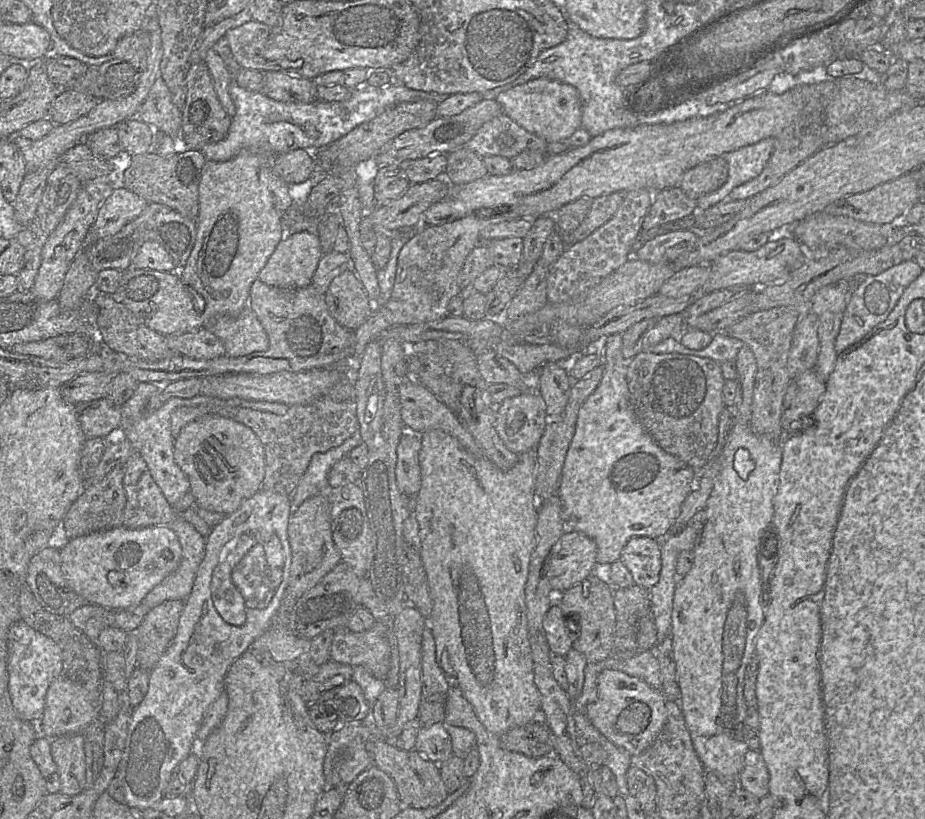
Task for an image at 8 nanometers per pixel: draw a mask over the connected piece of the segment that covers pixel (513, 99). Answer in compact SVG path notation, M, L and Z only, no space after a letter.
M537 78L500 93L495 99L502 111L528 132L547 143L561 142L581 127L582 105L572 85L548 78Z

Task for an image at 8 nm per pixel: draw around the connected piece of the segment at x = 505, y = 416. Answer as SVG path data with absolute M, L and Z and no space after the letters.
M535 390L504 400L495 428L507 449L517 455L534 452L546 427L546 406Z

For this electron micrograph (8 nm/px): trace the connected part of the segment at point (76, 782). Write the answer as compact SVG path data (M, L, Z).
M82 733L59 736L51 740L51 754L60 777L60 792L76 796L86 786L86 764Z

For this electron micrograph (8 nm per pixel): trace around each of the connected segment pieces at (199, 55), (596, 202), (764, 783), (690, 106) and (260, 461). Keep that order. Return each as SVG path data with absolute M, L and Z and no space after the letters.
M245 9L238 15L205 26L190 54L189 64L204 62L207 51L211 49L219 39L224 37L227 30L237 27L251 19L253 18L249 15L247 9Z
M613 192L592 200L592 206L579 227L565 235L565 244L577 243L608 222L624 200L624 192Z
M749 749L737 785L761 799L769 793L769 779L769 771L761 752Z
M692 98L654 115L641 117L641 119L642 124L672 124L694 116L708 116L728 106L715 104L707 107L703 100Z
M208 414L188 423L174 441L174 460L186 474L196 505L224 516L261 490L265 476L265 449L246 425Z

